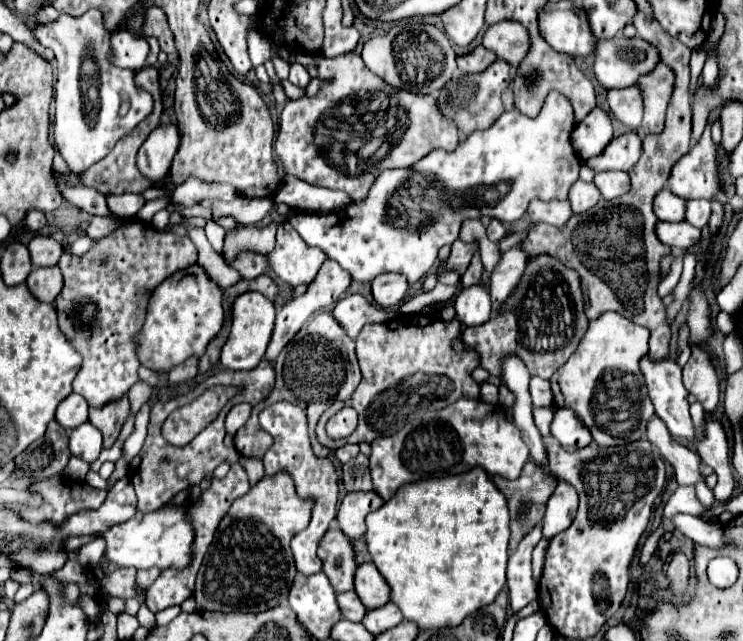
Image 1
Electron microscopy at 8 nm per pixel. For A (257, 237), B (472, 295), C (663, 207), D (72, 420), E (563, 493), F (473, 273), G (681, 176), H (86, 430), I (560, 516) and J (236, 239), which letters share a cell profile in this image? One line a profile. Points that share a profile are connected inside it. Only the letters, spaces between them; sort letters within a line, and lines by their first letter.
A J
B
C
D
E I
F
G
H

